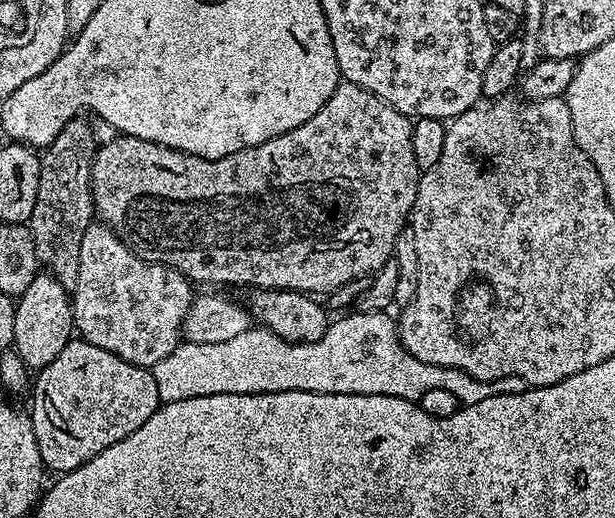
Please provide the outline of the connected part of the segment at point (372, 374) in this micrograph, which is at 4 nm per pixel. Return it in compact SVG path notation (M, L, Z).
M356 311L345 314L337 318L340 319L337 323L336 320L329 322L324 336L313 343L291 343L278 337L273 331L263 329L250 329L246 333L238 333L238 337L230 341L221 341L215 345L181 341L174 353L162 357L162 361L158 361L150 370L154 382L158 384L161 404L186 401L199 395L265 395L275 391L313 391L327 395L385 395L419 401L422 393L430 393L430 389L446 389L454 393L454 397L458 397L461 405L478 405L478 401L486 397L522 393L526 390L522 377L478 381L478 377L470 377L470 373L462 373L462 369L420 361L400 344L397 320L393 316L391 319L390 316L388 311Z

